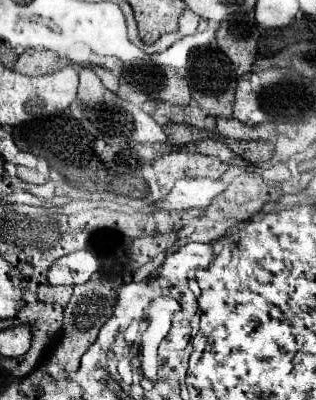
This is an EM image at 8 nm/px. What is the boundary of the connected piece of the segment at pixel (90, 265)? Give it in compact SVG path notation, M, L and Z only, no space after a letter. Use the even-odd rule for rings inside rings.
M76 250L52 262L48 268L48 282L52 286L76 286L90 280L94 272L98 272L100 262L90 250Z

